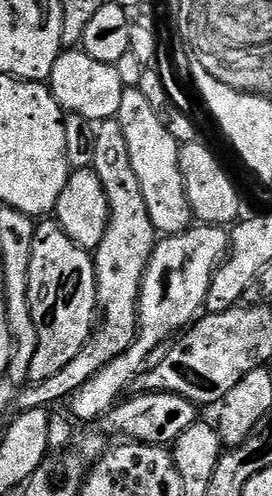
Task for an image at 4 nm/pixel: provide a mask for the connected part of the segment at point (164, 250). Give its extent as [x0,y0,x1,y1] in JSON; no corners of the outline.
[70,224,229,422]

